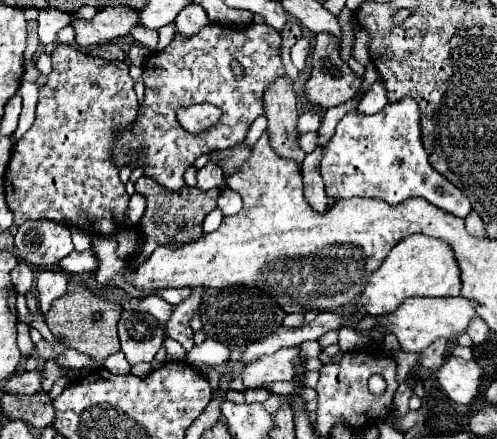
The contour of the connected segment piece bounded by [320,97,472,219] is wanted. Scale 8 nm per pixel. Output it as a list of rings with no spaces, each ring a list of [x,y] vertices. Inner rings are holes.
[[[410,97],[388,103],[376,115],[358,115],[356,111],[344,115],[336,133],[324,147],[320,171],[326,183],[326,193],[334,199],[378,197],[390,205],[398,205],[410,197],[424,197],[436,207],[462,219],[472,211],[472,205],[460,189],[436,173],[428,163],[428,155],[420,141],[420,109]]]

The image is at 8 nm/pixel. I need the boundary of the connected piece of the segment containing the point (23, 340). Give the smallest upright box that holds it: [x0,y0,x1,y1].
[18,323,34,361]

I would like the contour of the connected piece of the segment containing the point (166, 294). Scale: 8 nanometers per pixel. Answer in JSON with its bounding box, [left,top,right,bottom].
[156,287,192,305]

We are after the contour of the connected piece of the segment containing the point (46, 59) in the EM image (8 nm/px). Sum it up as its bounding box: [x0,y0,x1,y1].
[36,51,52,77]

